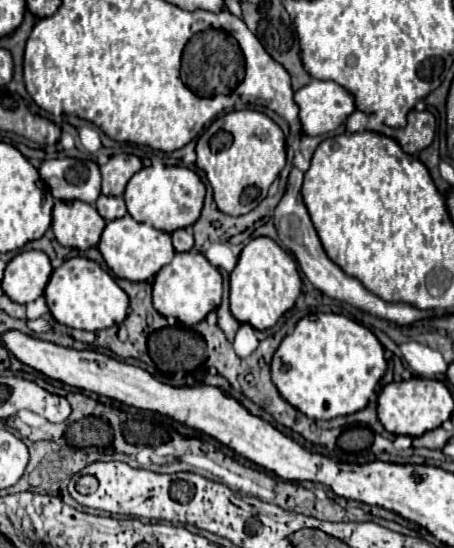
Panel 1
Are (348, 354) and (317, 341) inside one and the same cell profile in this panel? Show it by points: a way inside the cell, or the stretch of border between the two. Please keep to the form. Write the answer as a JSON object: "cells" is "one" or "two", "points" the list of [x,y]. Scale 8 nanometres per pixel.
{"cells":"one","points":[[346,362],[335,364],[330,341]]}

